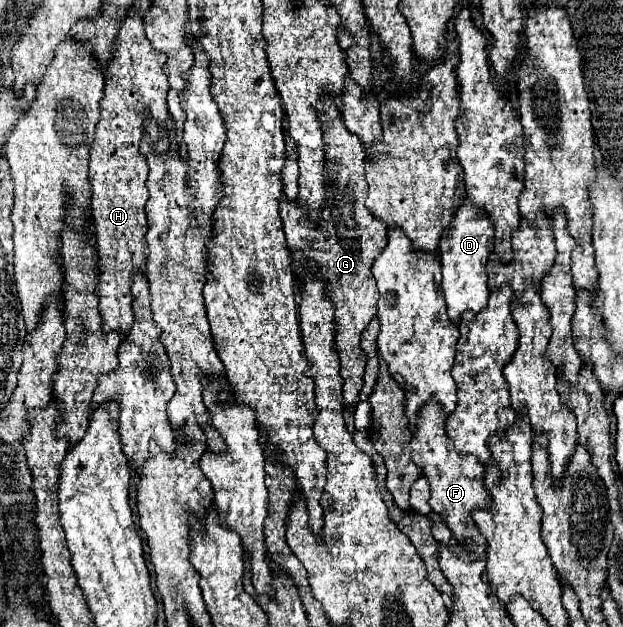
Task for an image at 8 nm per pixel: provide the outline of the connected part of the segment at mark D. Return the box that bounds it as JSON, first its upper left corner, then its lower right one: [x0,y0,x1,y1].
[440,198,494,324]

